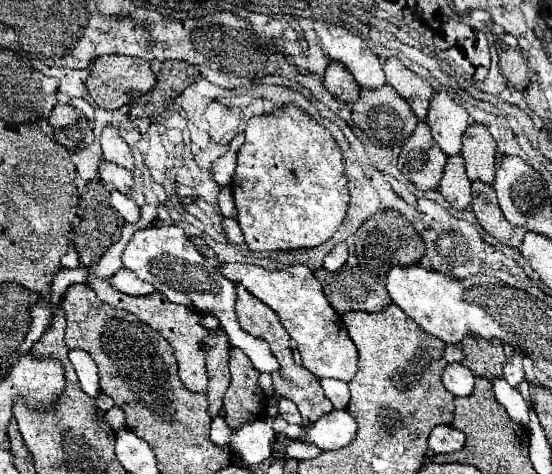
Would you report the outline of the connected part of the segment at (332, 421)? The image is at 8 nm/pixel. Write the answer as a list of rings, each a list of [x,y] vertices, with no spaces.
[[[333,410],[309,426],[295,426],[283,422],[279,430],[295,440],[315,444],[321,450],[339,450],[355,438],[357,422],[349,416],[347,410]]]

